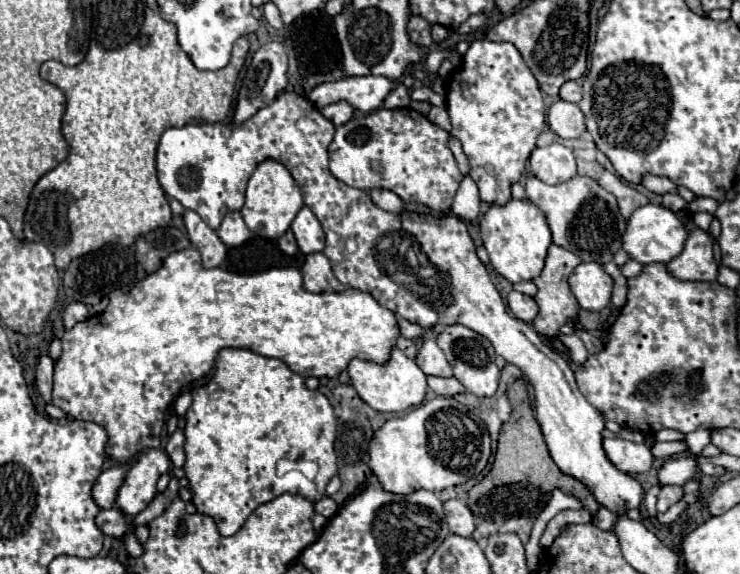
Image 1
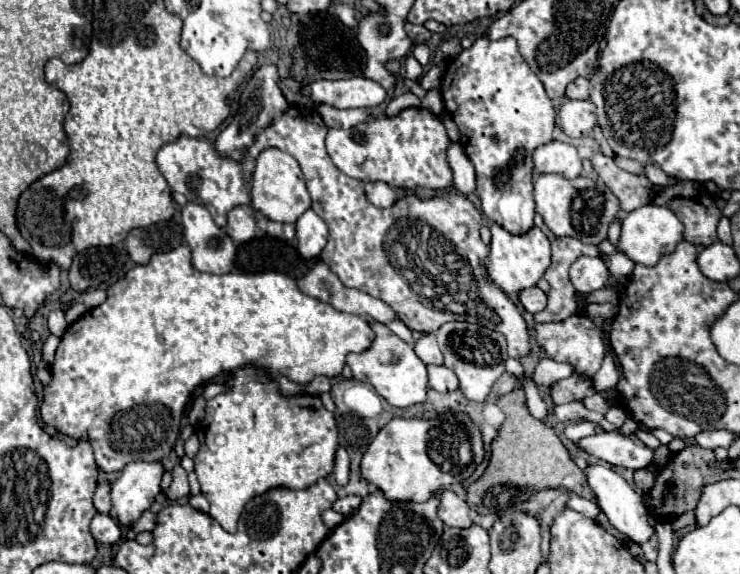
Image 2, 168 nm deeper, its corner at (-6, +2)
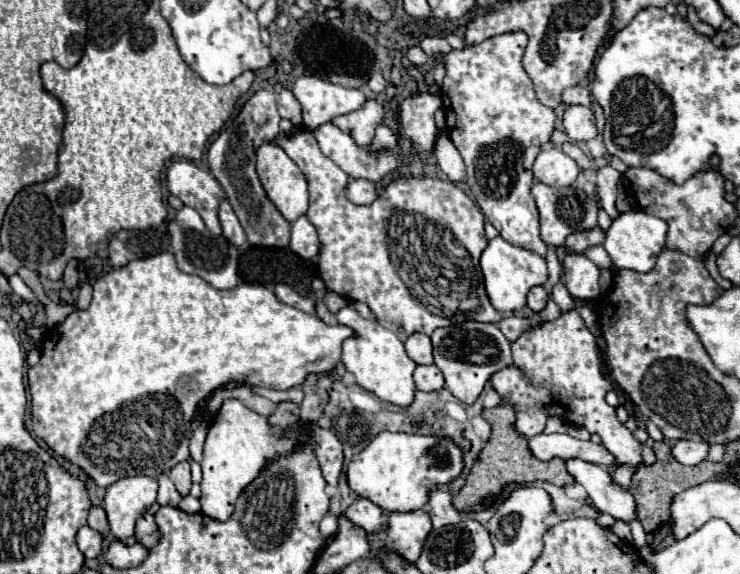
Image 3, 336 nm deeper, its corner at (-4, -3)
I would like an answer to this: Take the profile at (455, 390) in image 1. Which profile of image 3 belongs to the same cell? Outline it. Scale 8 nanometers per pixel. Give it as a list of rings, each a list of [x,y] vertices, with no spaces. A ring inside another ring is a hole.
[[[433,364],[431,366],[417,366],[413,378],[415,378],[417,390],[423,390],[423,392],[435,392],[445,386],[445,378],[443,378],[441,370]]]

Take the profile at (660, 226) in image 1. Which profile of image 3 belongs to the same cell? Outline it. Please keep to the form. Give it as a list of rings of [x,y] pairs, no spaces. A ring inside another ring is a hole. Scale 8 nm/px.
[[[631,210],[631,212],[625,212],[625,214],[621,214],[619,218],[613,220],[611,228],[605,234],[603,248],[611,256],[615,268],[649,272],[653,268],[653,256],[657,256],[657,252],[661,252],[661,248],[665,248],[667,228],[669,226],[665,224],[665,220],[661,220],[653,214],[641,212],[641,210]]]

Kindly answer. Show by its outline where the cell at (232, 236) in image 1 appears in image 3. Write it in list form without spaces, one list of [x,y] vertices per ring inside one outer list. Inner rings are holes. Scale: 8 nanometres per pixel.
[[[227,200],[221,202],[219,206],[219,220],[221,220],[221,226],[223,226],[223,236],[233,244],[233,246],[243,246],[247,242],[247,236],[245,236],[245,230],[239,222],[239,218],[235,216],[231,204]]]

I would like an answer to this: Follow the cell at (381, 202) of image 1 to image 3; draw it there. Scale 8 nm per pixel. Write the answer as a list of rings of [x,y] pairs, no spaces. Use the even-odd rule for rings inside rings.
[[[351,180],[347,186],[347,198],[361,206],[373,204],[373,200],[377,200],[377,188],[369,180]]]

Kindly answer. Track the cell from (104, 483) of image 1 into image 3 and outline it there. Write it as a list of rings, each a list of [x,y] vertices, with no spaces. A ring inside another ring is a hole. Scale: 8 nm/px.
[[[93,506],[91,512],[89,512],[89,526],[97,532],[101,532],[105,538],[109,538],[109,522],[107,522],[107,516],[105,516],[105,510],[103,506]]]

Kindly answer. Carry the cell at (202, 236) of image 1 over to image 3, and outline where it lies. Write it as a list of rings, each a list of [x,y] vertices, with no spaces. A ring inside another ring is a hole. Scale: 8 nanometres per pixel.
[[[183,206],[177,216],[169,222],[169,236],[171,236],[171,246],[173,254],[177,258],[179,270],[187,274],[197,274],[203,280],[207,280],[215,288],[233,288],[237,286],[237,262],[239,262],[239,252],[233,244],[225,240],[225,236],[213,236],[203,218],[195,208]]]

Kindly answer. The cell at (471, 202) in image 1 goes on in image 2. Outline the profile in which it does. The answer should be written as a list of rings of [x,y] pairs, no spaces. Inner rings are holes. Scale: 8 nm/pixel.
[[[459,143],[449,145],[447,149],[447,163],[453,171],[453,185],[459,193],[469,195],[475,191],[475,169],[471,167],[471,161],[467,159],[463,147]]]

